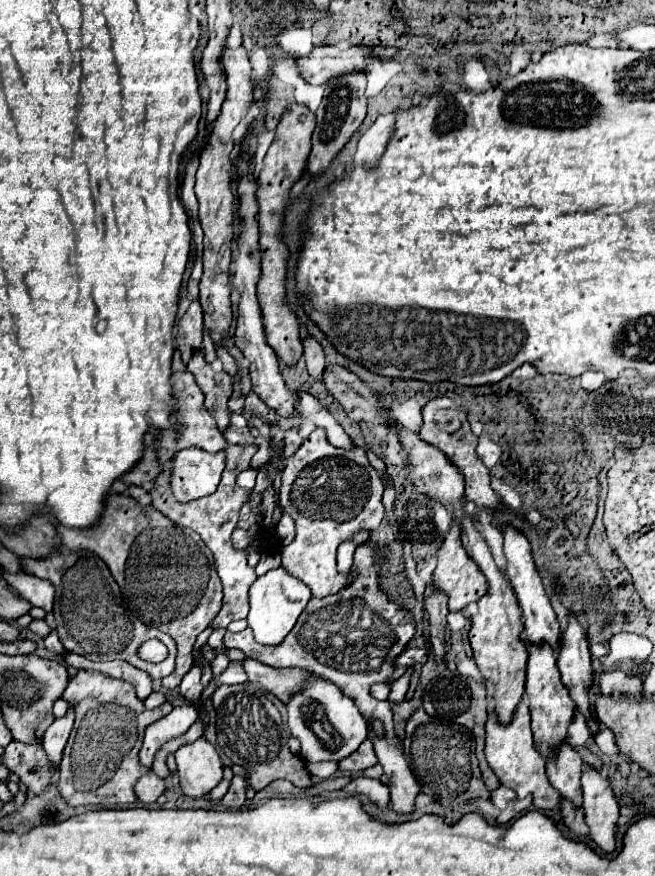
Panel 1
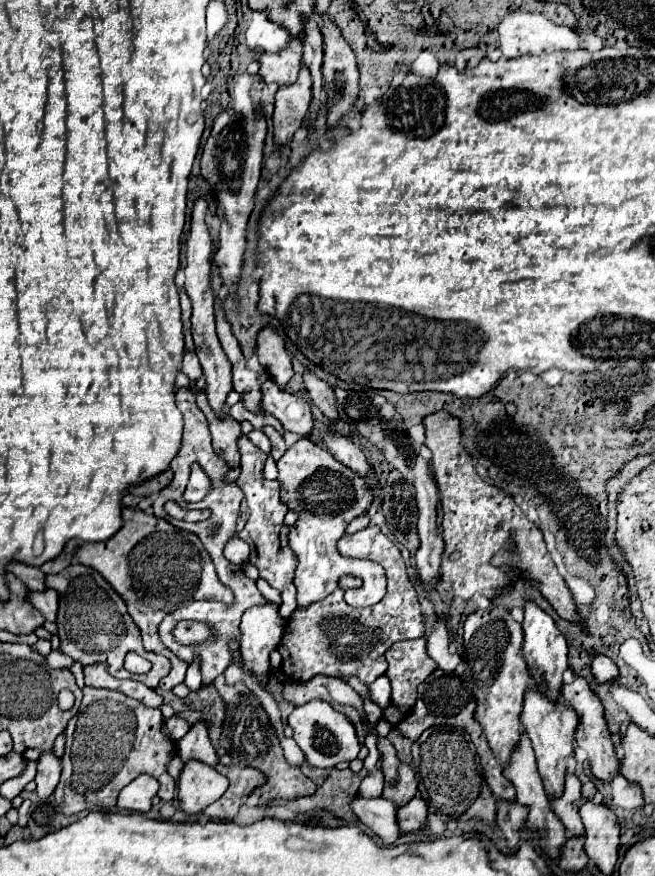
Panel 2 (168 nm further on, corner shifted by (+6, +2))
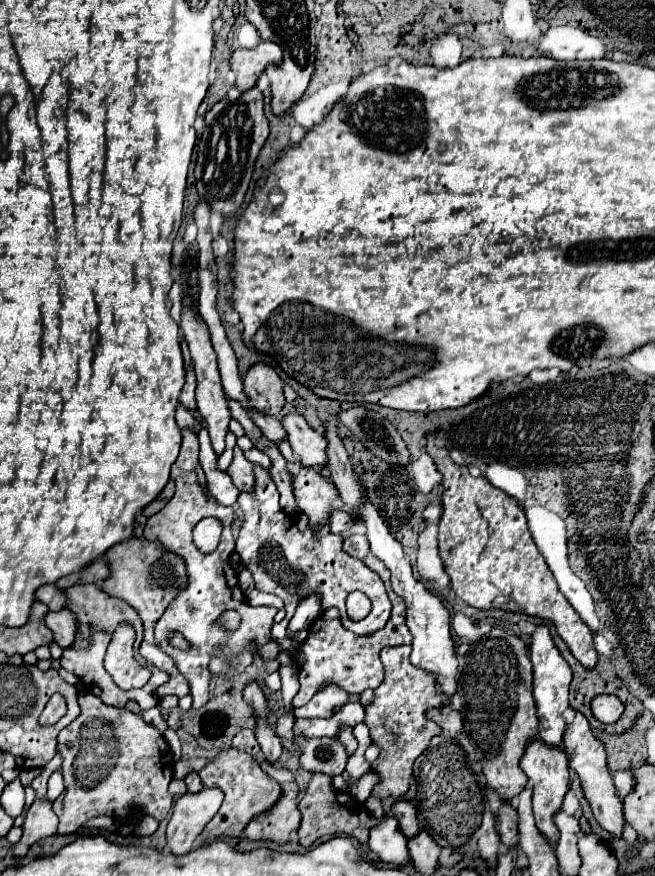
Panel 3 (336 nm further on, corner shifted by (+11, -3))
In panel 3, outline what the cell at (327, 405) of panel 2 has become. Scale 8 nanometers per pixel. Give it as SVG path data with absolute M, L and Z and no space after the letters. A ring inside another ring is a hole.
M330 414L324 420L324 438L328 440L326 456L328 456L330 478L336 484L336 488L340 490L344 510L356 512L356 504L360 504L360 488L356 484L348 452L342 444L342 438L338 436L338 418L336 418L336 414Z

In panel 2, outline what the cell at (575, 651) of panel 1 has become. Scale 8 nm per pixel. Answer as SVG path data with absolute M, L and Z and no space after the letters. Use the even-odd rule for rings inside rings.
M575 677L575 681L571 685L563 685L563 699L565 699L567 707L571 707L579 715L579 727L575 733L575 741L577 741L577 747L587 751L593 777L597 777L599 781L611 781L613 777L619 775L621 759L619 759L617 749L611 741L609 727L607 727L607 721L603 717L603 705L601 705L599 697L589 689L589 683L585 679Z

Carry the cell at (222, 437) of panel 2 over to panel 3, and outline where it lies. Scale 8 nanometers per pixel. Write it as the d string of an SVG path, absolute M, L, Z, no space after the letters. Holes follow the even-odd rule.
M238 446L234 448L234 458L232 458L232 464L228 466L226 472L230 474L230 478L238 490L252 490L252 484L254 484L252 464L246 460L244 452Z

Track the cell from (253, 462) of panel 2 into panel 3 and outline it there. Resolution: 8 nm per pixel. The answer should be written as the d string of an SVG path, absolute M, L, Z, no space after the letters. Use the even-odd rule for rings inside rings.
M254 464L254 490L240 492L240 506L244 510L244 524L240 530L240 536L236 540L236 552L242 558L242 564L252 572L256 588L262 592L276 594L284 600L286 618L280 624L272 626L272 638L276 642L286 638L286 626L290 618L294 616L296 604L308 596L308 592L320 592L322 594L322 610L336 606L342 616L342 624L352 630L354 634L370 634L380 628L384 628L388 616L390 616L390 598L386 594L382 578L370 570L362 560L348 556L342 550L342 536L336 536L330 532L328 526L322 528L320 536L314 538L312 530L300 532L290 516L284 514L284 510L278 504L278 490L270 478L270 474L260 466ZM362 590L372 600L372 610L364 620L350 620L346 614L346 594Z

